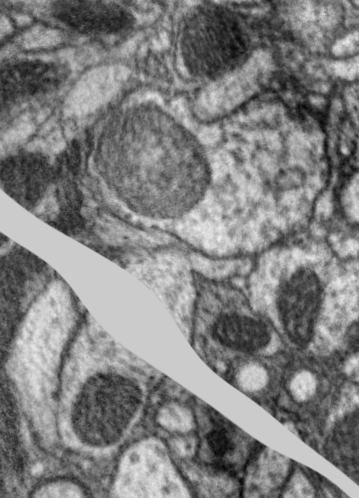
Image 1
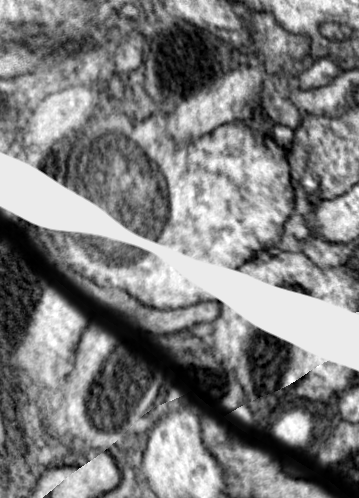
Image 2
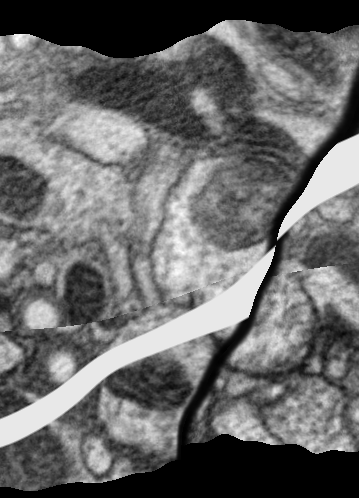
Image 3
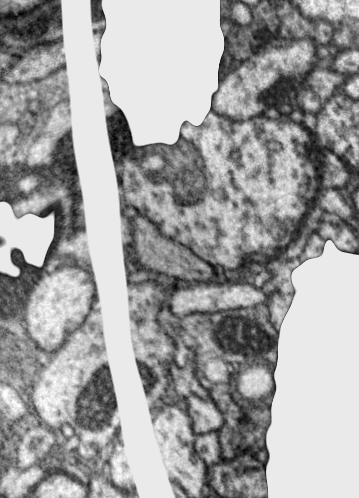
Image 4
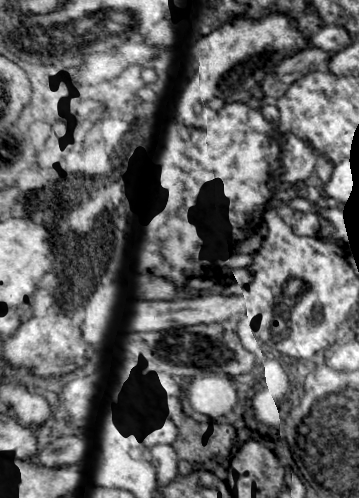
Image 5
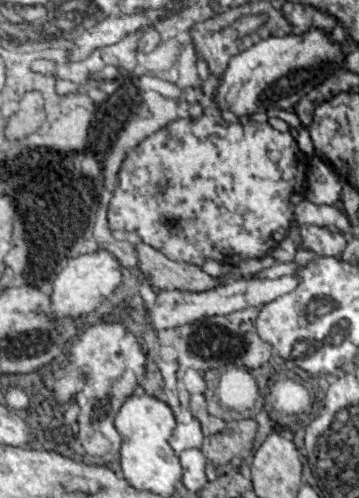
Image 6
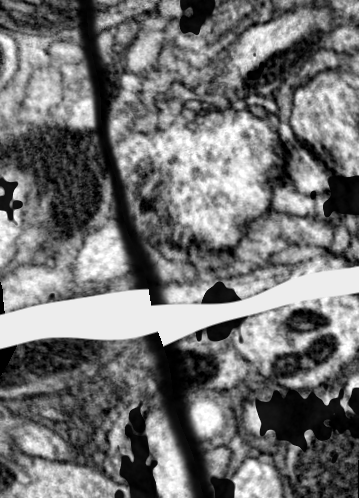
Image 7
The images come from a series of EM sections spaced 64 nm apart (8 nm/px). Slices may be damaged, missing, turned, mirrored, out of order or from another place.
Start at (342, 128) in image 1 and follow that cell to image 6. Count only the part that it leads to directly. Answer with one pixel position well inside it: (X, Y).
(325, 187)

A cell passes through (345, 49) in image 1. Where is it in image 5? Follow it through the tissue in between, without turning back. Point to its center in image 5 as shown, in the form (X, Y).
(333, 38)

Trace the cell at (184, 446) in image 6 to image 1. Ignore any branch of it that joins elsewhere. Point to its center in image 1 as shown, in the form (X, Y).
(175, 416)

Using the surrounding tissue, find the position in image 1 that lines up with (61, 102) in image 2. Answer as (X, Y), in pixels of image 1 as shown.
(101, 75)

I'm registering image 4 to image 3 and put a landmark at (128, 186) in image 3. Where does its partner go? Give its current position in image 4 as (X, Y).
(142, 272)

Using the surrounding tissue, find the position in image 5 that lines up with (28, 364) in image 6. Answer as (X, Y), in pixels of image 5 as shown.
(55, 378)

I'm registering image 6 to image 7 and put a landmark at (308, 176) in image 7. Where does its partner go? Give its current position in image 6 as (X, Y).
(324, 187)

